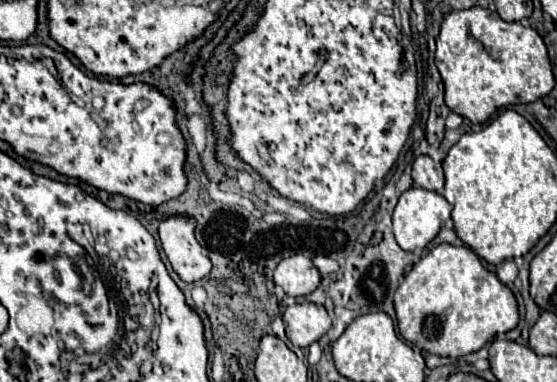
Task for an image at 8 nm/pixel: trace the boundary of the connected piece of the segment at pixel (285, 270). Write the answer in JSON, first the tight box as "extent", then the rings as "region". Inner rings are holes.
{"extent":[274,255,320,297],"region":[[[290,255],[282,259],[274,271],[274,283],[290,297],[304,297],[320,285],[320,273],[304,255]]]}

